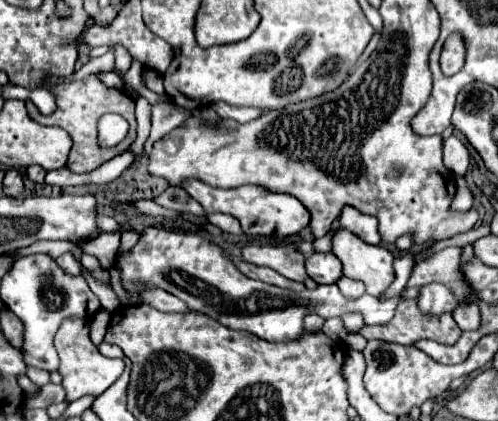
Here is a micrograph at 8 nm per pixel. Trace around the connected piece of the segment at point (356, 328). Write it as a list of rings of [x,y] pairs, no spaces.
[[[347,313],[347,315],[341,315],[341,321],[345,323],[345,327],[347,327],[347,331],[349,333],[359,333],[361,331],[361,327],[365,325],[363,323],[363,315],[359,315],[359,313]]]

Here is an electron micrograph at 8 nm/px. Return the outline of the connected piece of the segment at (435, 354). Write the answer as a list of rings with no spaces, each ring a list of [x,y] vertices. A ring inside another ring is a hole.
[[[473,331],[473,333],[463,333],[463,337],[455,343],[455,345],[441,345],[441,343],[435,343],[435,341],[429,341],[429,339],[423,339],[423,341],[417,341],[415,347],[419,347],[421,351],[425,351],[431,359],[435,359],[437,363],[447,363],[447,365],[453,365],[453,363],[463,363],[471,351],[471,347],[481,339],[481,331]]]

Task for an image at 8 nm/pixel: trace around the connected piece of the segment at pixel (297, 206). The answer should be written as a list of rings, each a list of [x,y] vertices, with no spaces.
[[[185,179],[181,183],[181,187],[193,199],[197,199],[209,215],[211,213],[229,213],[229,215],[237,217],[247,235],[289,237],[289,235],[295,235],[301,229],[305,229],[311,221],[311,213],[305,209],[305,205],[299,199],[295,199],[293,195],[285,195],[285,193],[271,193],[271,191],[265,191],[263,187],[241,185],[235,189],[215,189],[197,179]]]

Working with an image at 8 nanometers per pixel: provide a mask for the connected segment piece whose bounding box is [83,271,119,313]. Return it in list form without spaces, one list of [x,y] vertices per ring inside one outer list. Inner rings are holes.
[[[83,271],[83,275],[85,275],[85,279],[87,279],[87,283],[89,283],[89,289],[99,297],[99,301],[101,301],[101,305],[111,313],[111,311],[115,311],[117,307],[119,307],[119,299],[115,297],[115,293],[113,293],[113,289],[111,289],[111,285],[101,285],[101,283],[97,283],[87,271]]]

